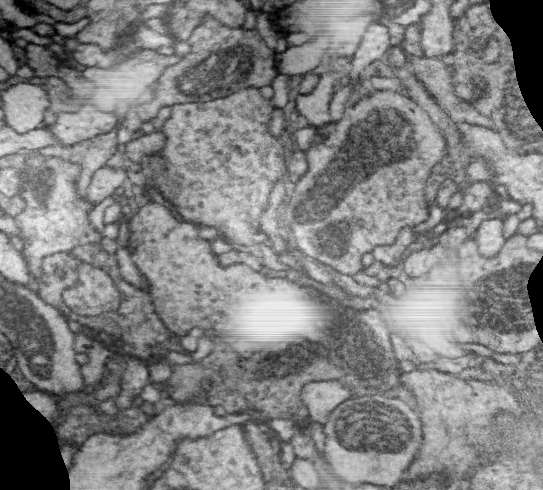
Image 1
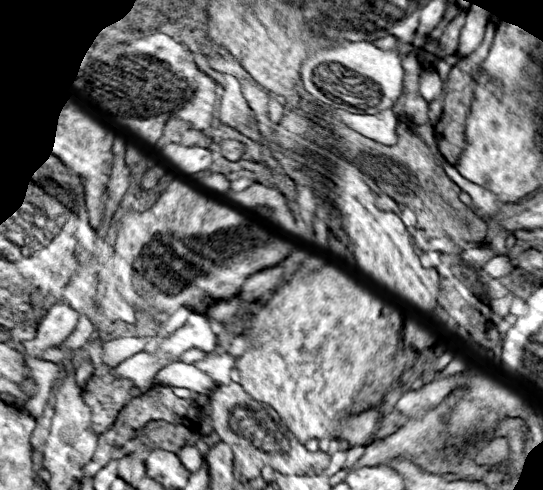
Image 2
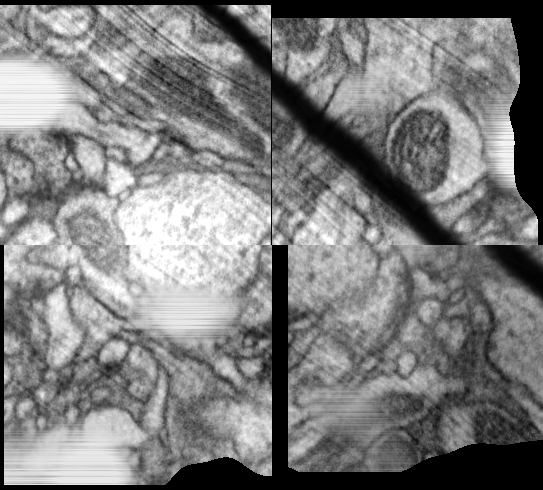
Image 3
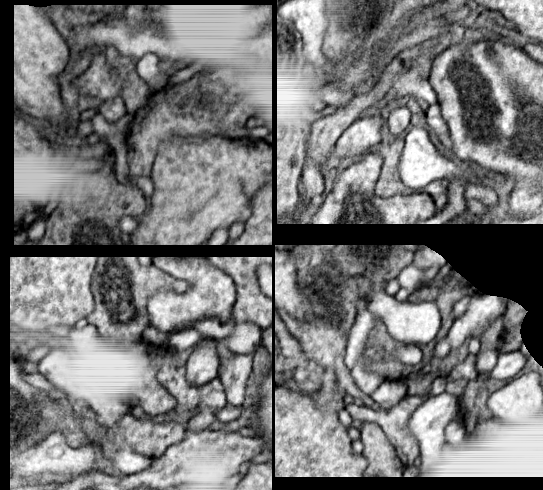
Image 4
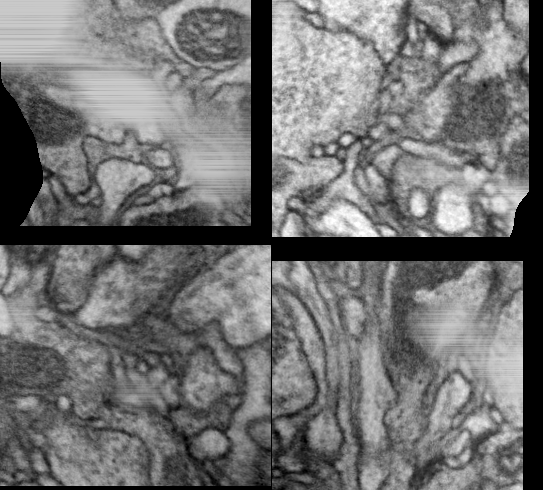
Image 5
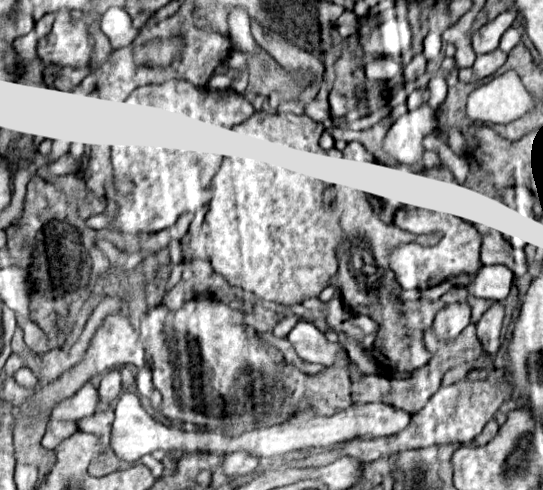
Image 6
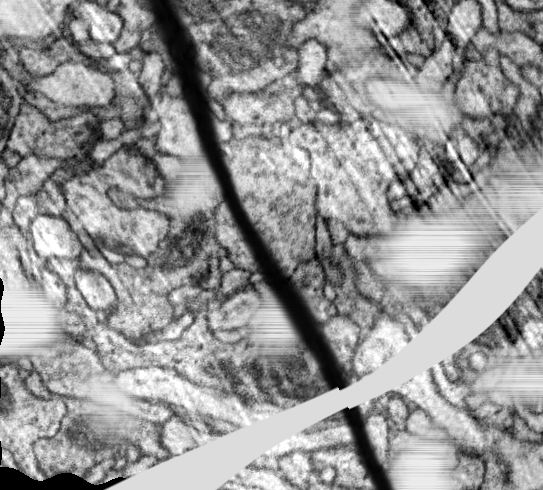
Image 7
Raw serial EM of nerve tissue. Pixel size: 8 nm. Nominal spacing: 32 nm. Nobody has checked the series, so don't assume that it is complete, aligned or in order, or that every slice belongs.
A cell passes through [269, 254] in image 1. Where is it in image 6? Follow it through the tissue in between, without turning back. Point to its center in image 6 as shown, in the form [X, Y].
[268, 228]

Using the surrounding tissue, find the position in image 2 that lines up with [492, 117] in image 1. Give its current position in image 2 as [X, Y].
[76, 228]

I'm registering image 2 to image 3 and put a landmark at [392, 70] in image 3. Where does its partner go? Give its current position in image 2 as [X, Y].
[265, 58]

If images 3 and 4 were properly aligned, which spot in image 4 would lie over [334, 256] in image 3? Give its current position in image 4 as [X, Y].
[192, 186]

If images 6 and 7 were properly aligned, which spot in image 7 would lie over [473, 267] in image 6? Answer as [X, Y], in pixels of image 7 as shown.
[72, 223]

